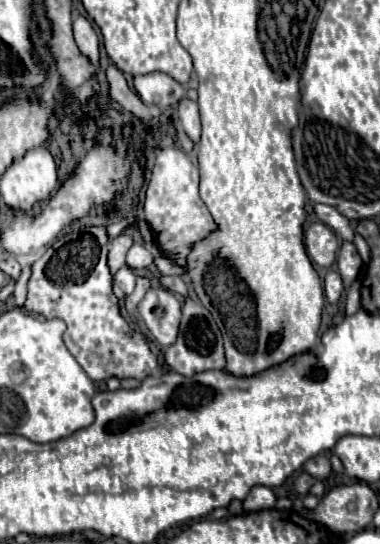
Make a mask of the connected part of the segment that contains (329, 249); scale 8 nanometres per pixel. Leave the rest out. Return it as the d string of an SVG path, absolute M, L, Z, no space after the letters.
M320 221L308 227L304 235L304 245L306 245L308 257L320 267L330 267L336 261L336 251L340 249L340 243L334 231Z

